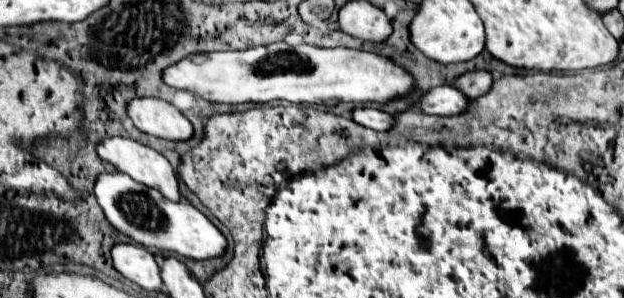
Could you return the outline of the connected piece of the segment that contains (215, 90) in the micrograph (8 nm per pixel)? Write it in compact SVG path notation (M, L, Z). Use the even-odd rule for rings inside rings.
M286 42L236 52L192 54L164 72L164 82L168 86L196 92L206 100L224 104L266 104L274 100L288 100L294 104L314 102L326 106L340 102L386 104L394 98L412 94L416 88L412 78L414 76L406 68L374 52L352 48L318 48L308 44L288 46Z

